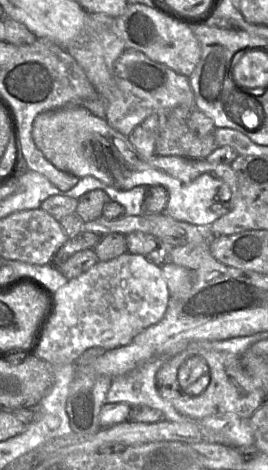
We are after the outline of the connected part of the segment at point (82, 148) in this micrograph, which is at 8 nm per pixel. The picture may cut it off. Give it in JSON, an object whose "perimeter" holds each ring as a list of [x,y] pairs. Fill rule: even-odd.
{"perimeter":[[[67,105],[39,114],[33,122],[32,137],[53,165],[78,178],[93,176],[121,190],[136,186],[165,187],[168,203],[163,212],[176,220],[208,229],[215,220],[233,208],[238,185],[231,165],[158,154],[143,158],[130,143],[128,136],[84,107]]]}

